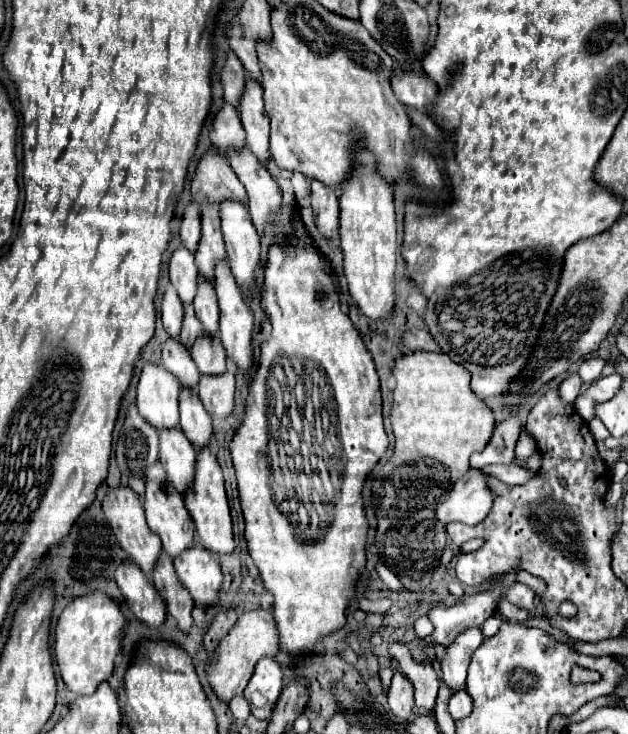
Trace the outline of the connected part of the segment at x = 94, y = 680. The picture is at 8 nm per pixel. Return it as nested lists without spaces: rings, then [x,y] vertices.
[[[104,593],[78,597],[62,611],[54,629],[54,655],[60,677],[70,691],[78,695],[92,695],[98,683],[112,675],[114,659],[122,647],[124,625],[126,617],[122,615],[118,603]]]

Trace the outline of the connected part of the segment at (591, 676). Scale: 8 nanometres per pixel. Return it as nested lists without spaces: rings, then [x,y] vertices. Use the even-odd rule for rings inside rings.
[[[574,666],[574,671],[571,671],[571,682],[574,684],[597,681],[600,681],[600,673],[596,673],[596,671],[582,671],[580,666]]]

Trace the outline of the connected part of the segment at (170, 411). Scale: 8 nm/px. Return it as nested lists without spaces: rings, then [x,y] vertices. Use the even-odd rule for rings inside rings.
[[[144,363],[138,383],[138,409],[144,419],[148,419],[158,431],[176,427],[178,421],[178,379],[156,363]]]

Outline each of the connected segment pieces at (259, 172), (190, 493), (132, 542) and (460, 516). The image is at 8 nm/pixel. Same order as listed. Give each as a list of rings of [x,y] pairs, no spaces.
[[[248,147],[230,149],[228,153],[230,153],[228,161],[234,173],[246,187],[248,209],[254,227],[262,231],[266,219],[270,219],[270,215],[274,215],[280,209],[280,201],[282,201],[280,187],[268,173],[266,165]]]
[[[208,447],[198,449],[196,453],[196,465],[194,465],[194,479],[184,495],[186,507],[196,523],[198,541],[216,555],[228,555],[234,551],[234,539],[232,539],[232,521],[230,521],[230,509],[228,499],[224,491],[224,477],[222,469],[216,461],[216,457],[210,453]]]
[[[120,485],[118,489],[112,489],[104,503],[102,503],[102,509],[104,509],[104,515],[106,515],[106,521],[110,523],[120,547],[128,553],[128,557],[144,571],[144,573],[152,573],[156,561],[158,561],[158,555],[162,553],[162,543],[158,539],[158,535],[154,535],[154,531],[150,531],[150,527],[146,525],[146,519],[144,519],[144,511],[142,511],[142,501],[140,497],[126,485]]]
[[[468,471],[464,477],[454,481],[448,499],[436,507],[436,517],[444,525],[454,521],[476,525],[488,515],[490,503],[492,495],[486,487],[486,475],[480,471]]]

